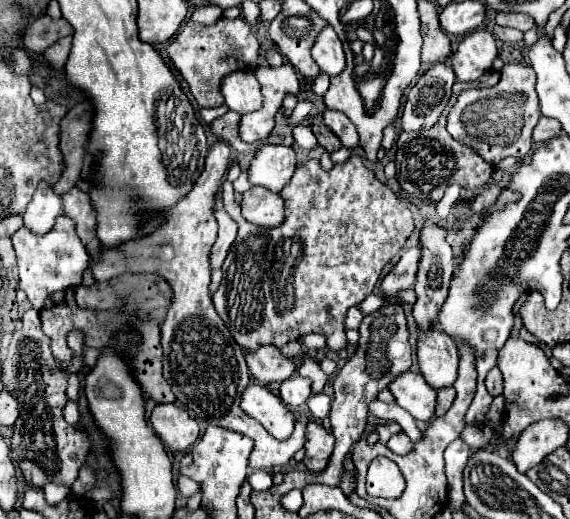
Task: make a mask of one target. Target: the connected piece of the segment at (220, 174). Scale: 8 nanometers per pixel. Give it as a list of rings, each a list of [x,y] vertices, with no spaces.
[[[216,141],[206,157],[206,167],[198,177],[192,191],[180,199],[170,213],[162,219],[164,223],[156,227],[148,239],[140,239],[136,243],[126,243],[118,251],[100,253],[98,259],[90,261],[90,271],[94,271],[96,281],[112,279],[124,271],[150,271],[162,275],[170,281],[174,299],[168,307],[168,315],[160,327],[162,349],[164,349],[164,377],[172,387],[178,403],[192,411],[196,417],[202,417],[210,425],[234,429],[242,435],[254,439],[254,461],[250,461],[252,469],[272,469],[288,465],[298,449],[304,447],[304,433],[308,425],[308,415],[300,415],[296,423],[296,437],[286,441],[274,439],[256,419],[246,415],[240,405],[240,395],[248,385],[248,367],[244,361],[244,353],[234,343],[232,335],[222,325],[222,319],[214,311],[210,299],[210,265],[208,253],[216,235],[216,219],[214,219],[214,201],[216,193],[222,185],[222,179],[228,171],[230,163],[230,147],[224,141]]]

